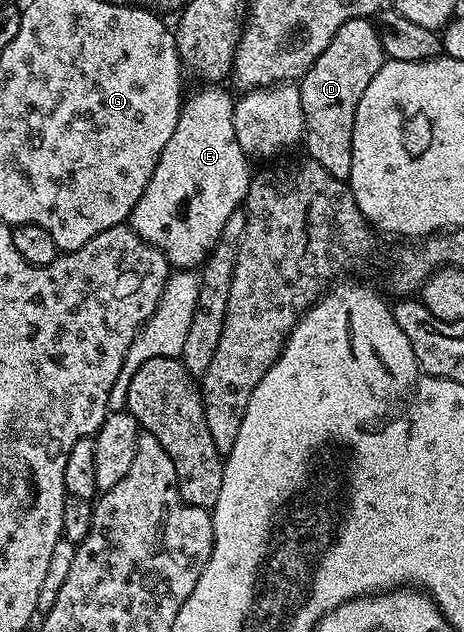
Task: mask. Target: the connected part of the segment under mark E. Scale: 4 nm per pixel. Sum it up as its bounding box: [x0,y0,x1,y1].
[131,85,251,269]

